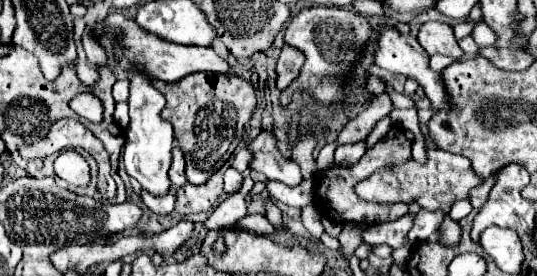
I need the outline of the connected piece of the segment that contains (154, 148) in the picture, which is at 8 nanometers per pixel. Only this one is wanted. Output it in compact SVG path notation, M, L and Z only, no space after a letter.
M131 69L129 83L129 117L131 123L125 129L125 147L123 147L123 163L127 173L137 179L145 191L159 197L169 193L169 165L171 165L171 149L173 149L173 127L161 119L161 109L165 107L165 97L153 87L151 77L141 69Z

